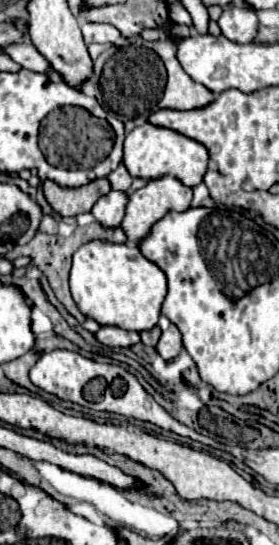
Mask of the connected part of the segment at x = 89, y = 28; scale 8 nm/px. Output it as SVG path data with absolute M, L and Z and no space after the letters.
M81 21L81 31L85 43L115 43L119 39L119 31L113 25Z

